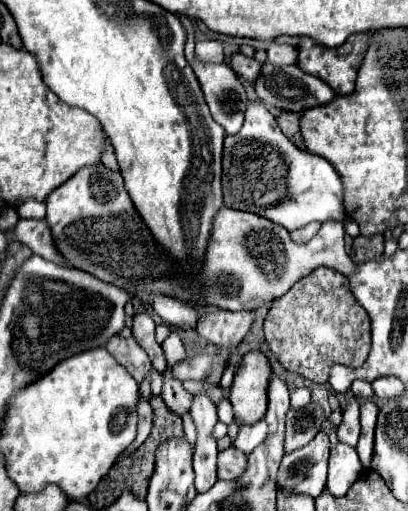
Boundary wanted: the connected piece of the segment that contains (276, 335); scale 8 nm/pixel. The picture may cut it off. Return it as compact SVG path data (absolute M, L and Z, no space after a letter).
M319 267L311 275L297 281L283 297L277 297L273 301L265 317L265 339L271 353L287 371L293 371L313 383L325 383L329 367L333 363L343 363L351 367L359 367L361 363L365 363L371 349L371 319L351 295L347 277L335 269Z

